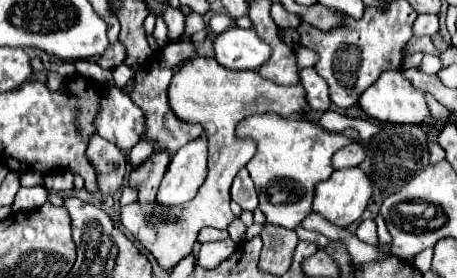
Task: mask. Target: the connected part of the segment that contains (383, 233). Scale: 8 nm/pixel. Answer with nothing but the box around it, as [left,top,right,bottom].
[374,215,392,245]

